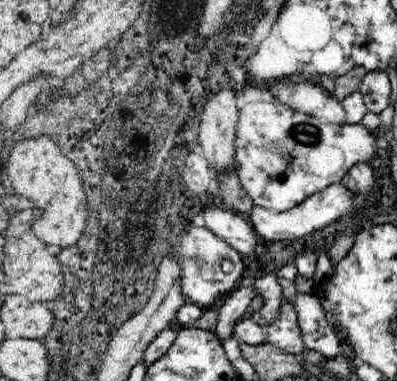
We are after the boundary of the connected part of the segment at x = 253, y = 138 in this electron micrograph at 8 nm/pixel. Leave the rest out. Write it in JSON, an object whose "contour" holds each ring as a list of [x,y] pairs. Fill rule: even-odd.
{"contour":[[[267,98],[258,102],[253,100],[240,109],[239,115],[234,144],[236,174],[253,204],[273,212],[288,212],[315,192],[320,192],[320,189],[324,190],[331,184],[340,183],[354,164],[367,163],[379,151],[374,136],[362,123],[326,123],[319,118],[292,110],[280,101]]]}

